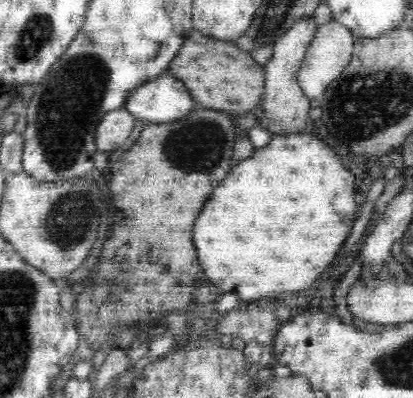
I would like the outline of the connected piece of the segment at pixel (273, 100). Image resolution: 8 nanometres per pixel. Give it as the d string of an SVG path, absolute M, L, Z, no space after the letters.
M313 17L304 18L292 25L273 42L271 59L265 64L265 93L262 98L262 120L260 124L270 132L302 133L310 112L310 99L302 92L297 81L307 47L315 36L319 25Z

